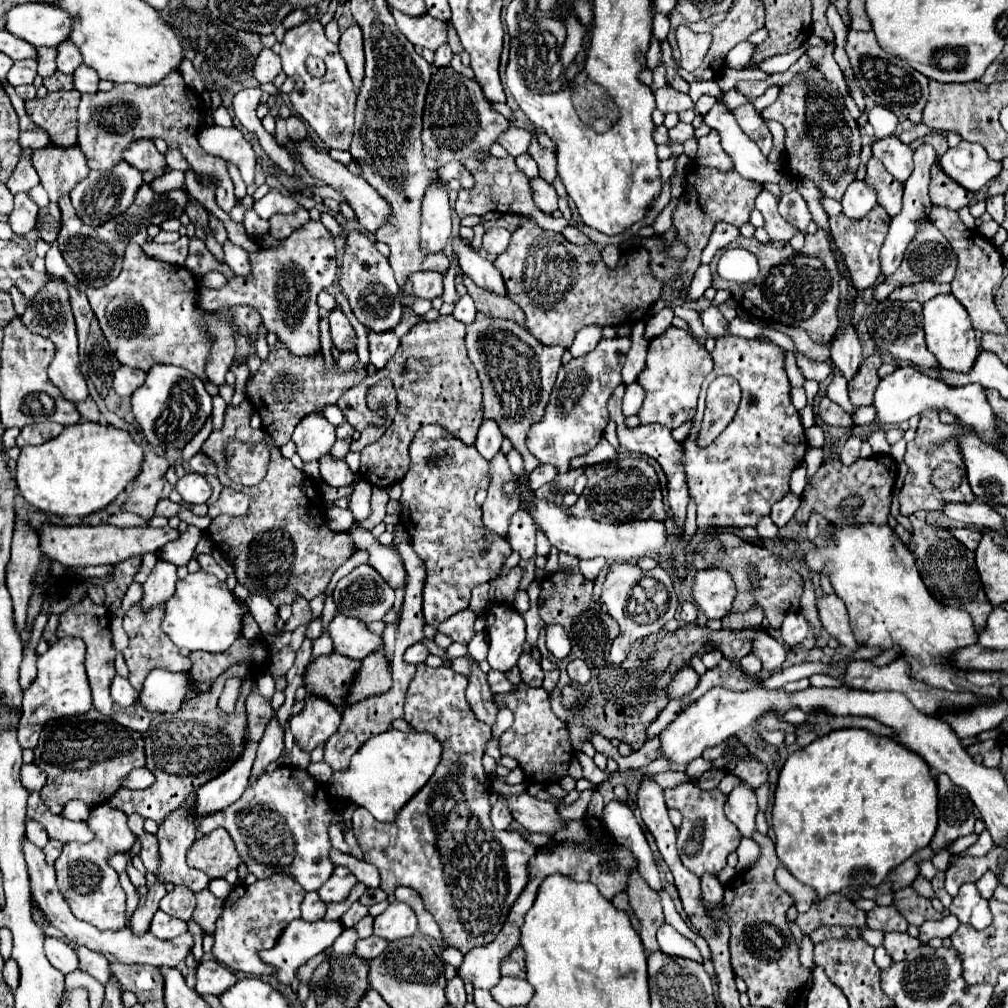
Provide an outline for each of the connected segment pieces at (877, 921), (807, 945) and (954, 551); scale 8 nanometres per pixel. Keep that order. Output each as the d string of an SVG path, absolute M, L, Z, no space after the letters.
M890 905L890 907L874 907L870 911L866 911L866 923L870 929L878 929L878 931L906 931L908 923L906 919Z
M804 935L802 939L802 947L800 947L800 963L806 967L806 969L814 969L814 961L812 961L812 949L814 949L814 943L808 935Z
M910 515L910 523L912 523L912 541L910 541L908 549L912 551L912 555L916 559L916 567L920 571L924 585L928 587L928 591L938 601L942 601L950 607L966 609L974 619L976 631L978 633L984 631L986 619L994 607L984 593L976 563L974 563L974 553L964 549L964 545L960 545L960 541L956 541L956 537L952 537L952 533L948 533L946 529L938 529L926 521L916 519L914 515Z

